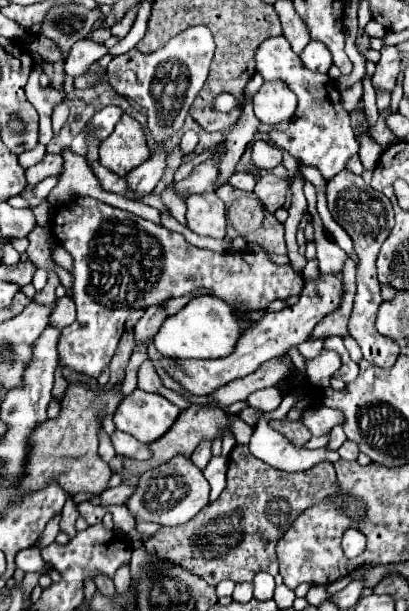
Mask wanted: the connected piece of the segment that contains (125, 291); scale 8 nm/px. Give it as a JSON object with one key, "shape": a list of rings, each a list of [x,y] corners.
{"shape":[[[74,197],[72,201],[56,207],[50,221],[52,237],[72,255],[72,295],[78,309],[76,321],[61,331],[58,341],[59,362],[64,367],[72,367],[90,377],[98,377],[100,371],[110,363],[116,345],[124,333],[124,323],[128,315],[136,309],[146,309],[150,305],[168,301],[172,297],[184,297],[194,291],[208,291],[214,297],[224,299],[234,307],[238,321],[244,323],[242,333],[266,315],[266,307],[276,299],[286,299],[290,295],[300,295],[304,287],[302,275],[298,275],[290,265],[276,265],[268,259],[268,253],[246,253],[246,251],[226,251],[214,253],[210,249],[198,249],[190,245],[184,235],[176,235],[162,225],[140,219],[128,211],[116,209],[92,197]]]}

